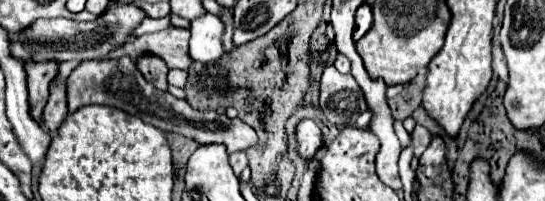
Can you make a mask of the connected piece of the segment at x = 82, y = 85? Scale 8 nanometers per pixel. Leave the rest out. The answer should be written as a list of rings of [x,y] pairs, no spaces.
[[[121,56],[121,58],[113,58],[113,60],[81,62],[71,72],[65,86],[67,86],[69,112],[75,112],[77,108],[87,106],[87,104],[113,106],[127,114],[135,114],[143,122],[153,124],[165,132],[185,134],[189,138],[197,140],[199,144],[223,144],[223,146],[227,146],[229,154],[249,150],[251,146],[257,144],[257,132],[243,120],[239,120],[239,118],[231,120],[213,110],[207,110],[207,112],[193,110],[185,100],[175,98],[169,92],[157,90],[153,84],[149,84],[143,78],[143,74],[137,70],[137,64],[129,56]]]

